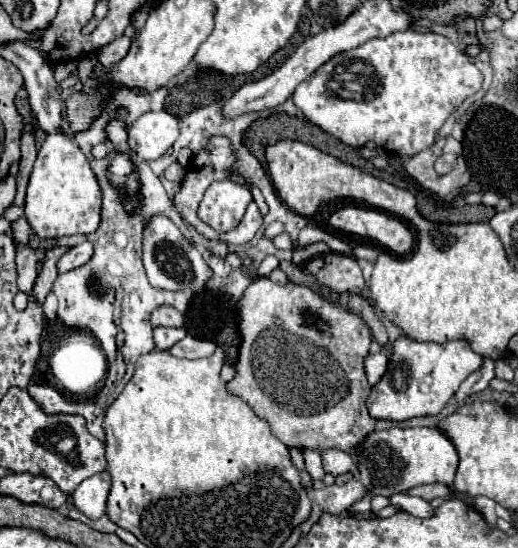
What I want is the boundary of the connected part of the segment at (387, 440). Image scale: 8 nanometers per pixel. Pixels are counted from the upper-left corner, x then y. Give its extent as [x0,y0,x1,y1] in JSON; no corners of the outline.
[354,427,458,495]

